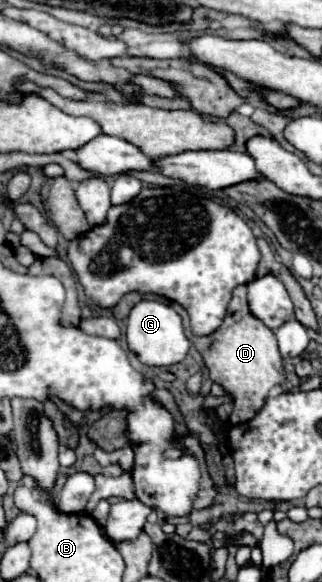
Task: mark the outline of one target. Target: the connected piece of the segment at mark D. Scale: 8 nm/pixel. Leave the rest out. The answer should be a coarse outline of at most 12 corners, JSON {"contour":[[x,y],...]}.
{"contour":[[234,289],[224,325],[186,337],[250,421],[286,381],[274,331]]}

